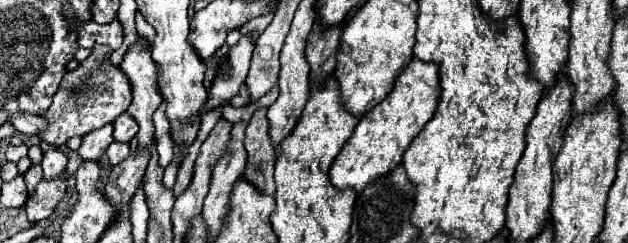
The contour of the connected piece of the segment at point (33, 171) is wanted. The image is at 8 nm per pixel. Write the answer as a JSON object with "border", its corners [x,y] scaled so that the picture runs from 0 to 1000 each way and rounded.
{"border":[[[59,671],[59,679],[49,679],[49,687],[46,687],[46,695],[37,712],[37,728],[40,728],[43,794],[46,794],[46,811],[53,811],[53,778],[59,778],[62,745],[68,737],[68,712],[65,712],[65,671]]]}

